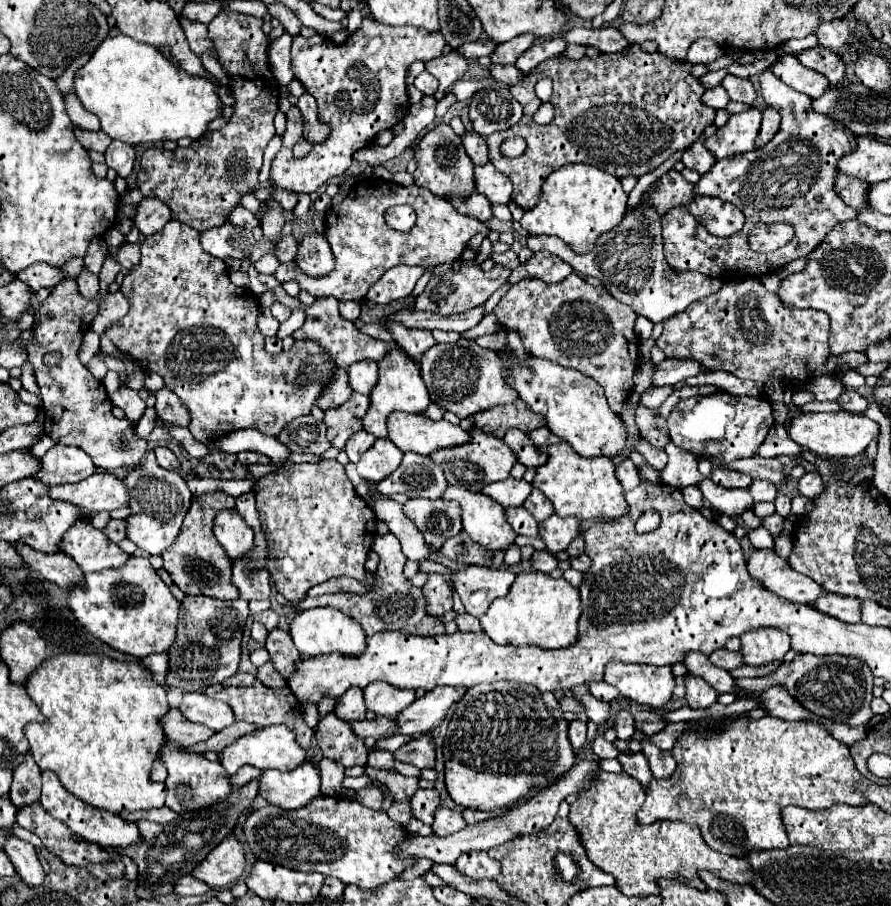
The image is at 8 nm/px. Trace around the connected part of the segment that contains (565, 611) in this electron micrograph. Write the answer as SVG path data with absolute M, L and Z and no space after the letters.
M523 572L517 574L517 582L513 582L509 594L505 598L497 598L479 620L483 632L495 644L539 646L545 650L557 650L573 646L579 640L579 618L579 590L573 588L565 578L555 580L543 572Z

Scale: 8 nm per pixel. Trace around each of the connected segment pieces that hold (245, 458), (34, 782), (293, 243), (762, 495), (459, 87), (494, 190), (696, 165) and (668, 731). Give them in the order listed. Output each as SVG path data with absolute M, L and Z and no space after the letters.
M239 452L237 458L245 466L251 466L251 464L269 464L271 462L269 458L265 458L263 454L257 454L257 452Z
M27 754L25 760L13 770L13 784L9 798L15 808L37 804L41 796L41 770L35 764L33 756Z
M287 234L287 236L283 236L281 238L281 242L279 242L279 260L281 262L293 262L295 260L295 256L297 256L297 238L293 236L293 234Z
M756 479L753 486L749 486L749 492L755 502L775 502L777 498L777 487L765 480Z
M461 80L461 82L455 82L455 86L451 86L451 94L457 98L457 102L465 102L467 98L471 98L477 90L481 90L485 86L501 86L501 84L495 80L483 80L483 82Z
M475 166L475 178L477 178L477 192L485 194L489 202L493 204L507 204L511 200L511 186L509 178L501 174L495 166Z
M699 138L697 142L693 142L693 146L683 150L683 164L687 168L697 170L699 174L705 174L713 164L715 164L715 156L711 154L711 150L705 146L705 140Z
M675 722L675 724L669 724L661 734L655 734L655 736L649 736L651 742L655 742L657 746L661 746L661 750L671 750L677 742L677 738L681 734L685 734L689 722Z

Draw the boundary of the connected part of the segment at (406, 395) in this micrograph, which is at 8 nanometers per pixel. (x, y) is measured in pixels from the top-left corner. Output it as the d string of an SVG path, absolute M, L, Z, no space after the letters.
M403 350L389 352L379 362L379 382L371 392L371 408L367 410L363 418L363 430L371 432L377 438L387 438L387 416L391 412L411 412L411 414L423 414L429 406L429 394L425 390L425 384L421 380L419 364L411 362Z

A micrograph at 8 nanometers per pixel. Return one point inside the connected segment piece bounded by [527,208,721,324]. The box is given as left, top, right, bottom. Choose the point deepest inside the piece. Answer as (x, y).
(629, 261)

